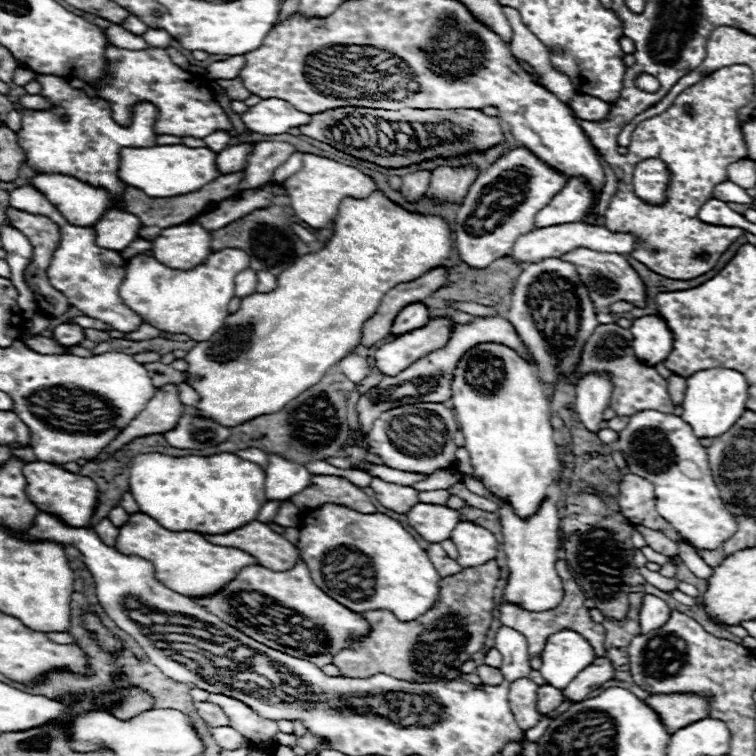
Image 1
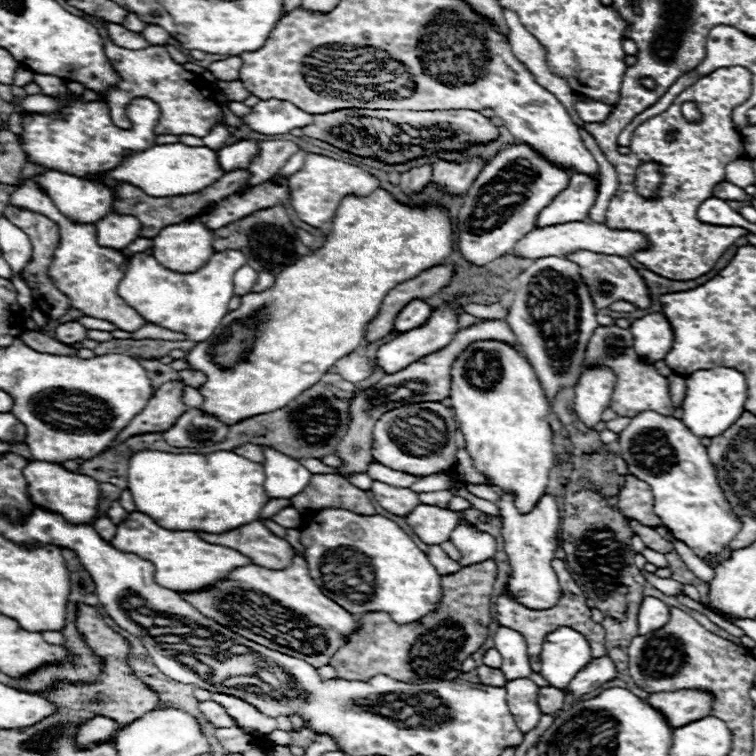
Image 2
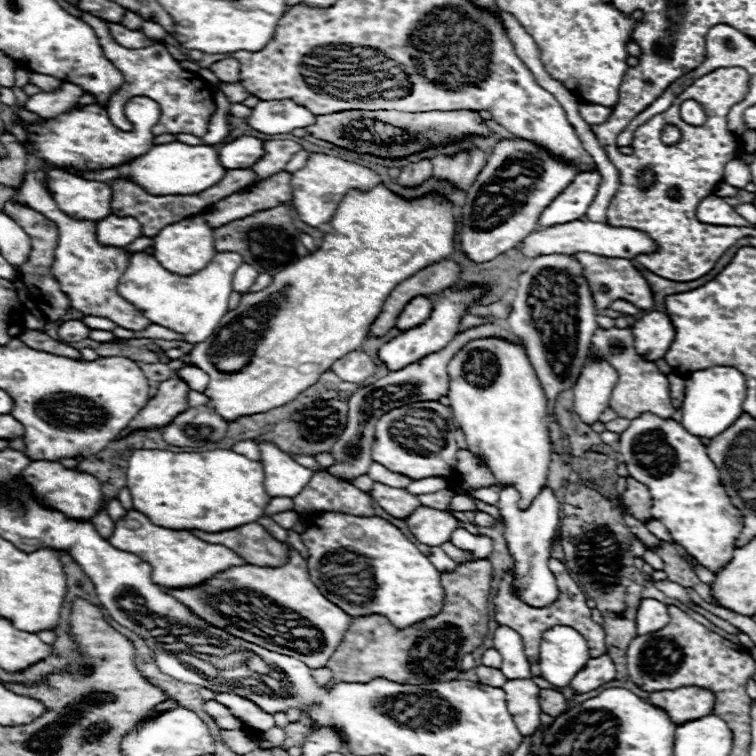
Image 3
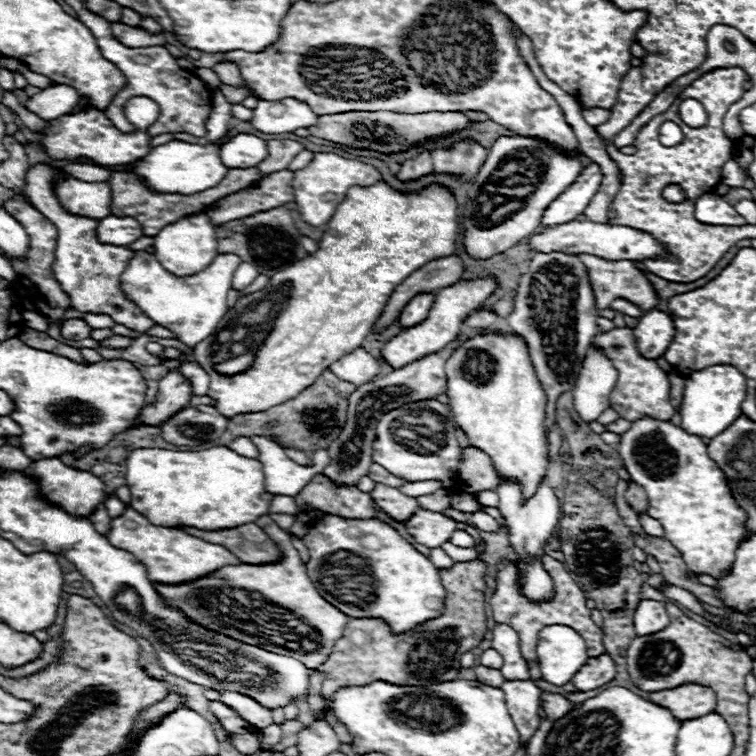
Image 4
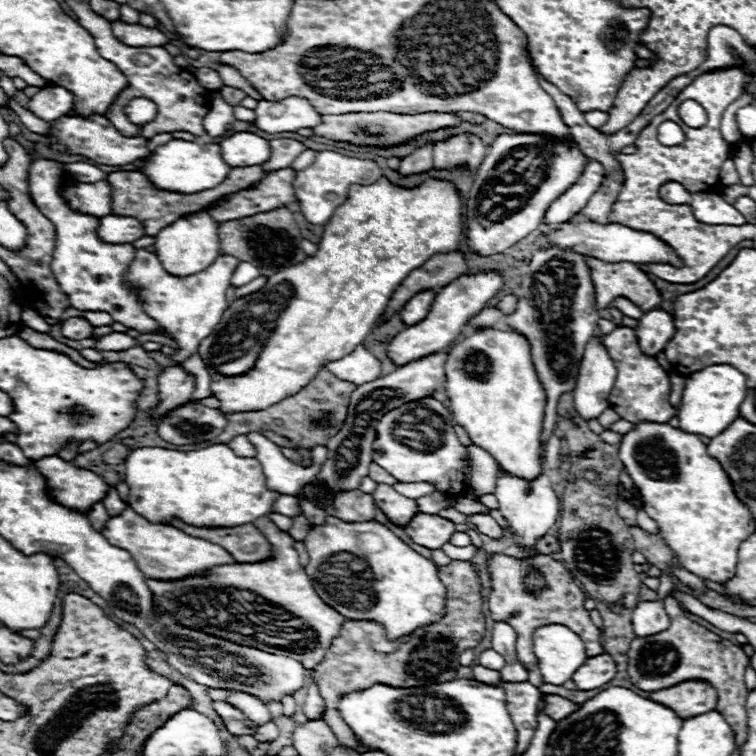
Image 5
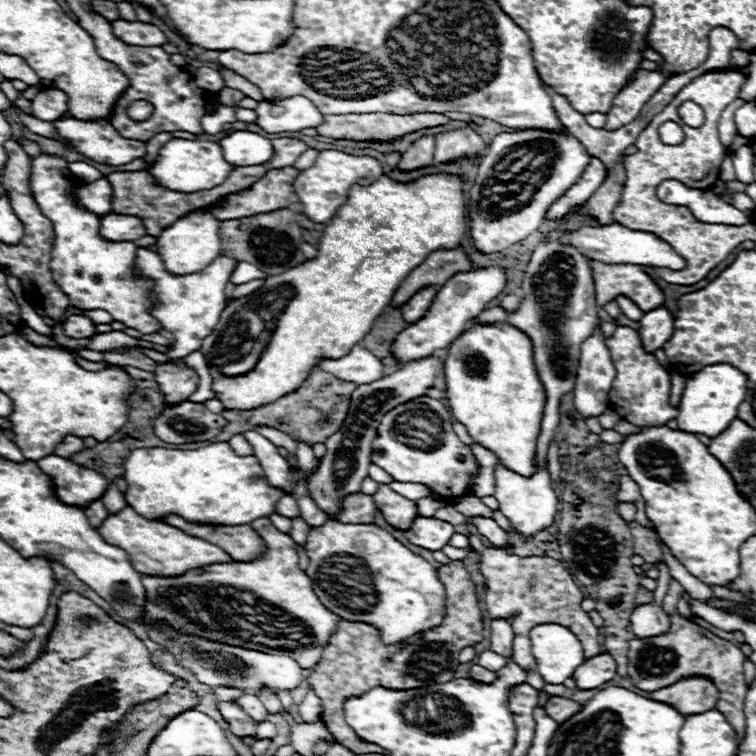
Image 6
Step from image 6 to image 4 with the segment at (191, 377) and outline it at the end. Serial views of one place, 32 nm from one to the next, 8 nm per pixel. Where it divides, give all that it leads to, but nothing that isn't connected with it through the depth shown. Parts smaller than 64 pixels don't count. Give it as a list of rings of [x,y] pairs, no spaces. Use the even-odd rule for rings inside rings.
[[[172,368],[160,382],[158,382],[158,396],[156,402],[142,410],[140,420],[146,424],[162,424],[168,420],[176,410],[186,408],[192,396],[192,384],[186,376],[180,374],[178,368]]]

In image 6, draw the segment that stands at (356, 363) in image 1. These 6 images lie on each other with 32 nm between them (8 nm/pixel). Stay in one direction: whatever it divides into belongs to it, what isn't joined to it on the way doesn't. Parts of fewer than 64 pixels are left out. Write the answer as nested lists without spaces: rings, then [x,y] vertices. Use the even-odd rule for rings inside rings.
[[[354,346],[346,356],[332,360],[332,358],[322,358],[318,362],[320,370],[332,372],[336,378],[354,382],[354,384],[368,384],[372,380],[380,380],[382,376],[382,364],[376,356],[372,356],[368,350]]]

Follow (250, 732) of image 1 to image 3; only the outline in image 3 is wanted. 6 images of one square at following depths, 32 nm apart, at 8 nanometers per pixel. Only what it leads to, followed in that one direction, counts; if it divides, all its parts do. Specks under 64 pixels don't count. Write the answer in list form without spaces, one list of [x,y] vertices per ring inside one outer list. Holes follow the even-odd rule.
[[[224,692],[224,694],[218,694],[216,700],[220,704],[224,704],[226,708],[230,708],[234,712],[234,716],[238,716],[250,730],[266,730],[266,728],[276,726],[274,718],[270,714],[266,714],[262,708],[258,708],[256,704],[252,704],[250,700],[242,698],[238,694]]]

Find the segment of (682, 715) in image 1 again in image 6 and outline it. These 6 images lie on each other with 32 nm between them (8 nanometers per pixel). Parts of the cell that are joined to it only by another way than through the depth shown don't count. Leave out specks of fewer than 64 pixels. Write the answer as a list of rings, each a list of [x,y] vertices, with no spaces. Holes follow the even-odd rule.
[[[688,676],[668,688],[650,692],[650,698],[672,704],[684,716],[690,716],[714,708],[718,702],[718,688],[706,676]]]

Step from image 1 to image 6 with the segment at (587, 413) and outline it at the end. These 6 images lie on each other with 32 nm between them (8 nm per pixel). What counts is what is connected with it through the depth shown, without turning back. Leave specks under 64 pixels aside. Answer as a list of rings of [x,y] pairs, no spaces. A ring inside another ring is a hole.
[[[596,326],[596,330],[592,332],[592,336],[588,340],[584,340],[584,344],[580,346],[580,360],[578,360],[578,370],[576,370],[576,384],[572,390],[574,396],[574,406],[576,410],[584,416],[600,416],[608,406],[608,392],[612,388],[612,380],[616,376],[608,346],[604,344],[604,334],[600,332],[600,326]]]

